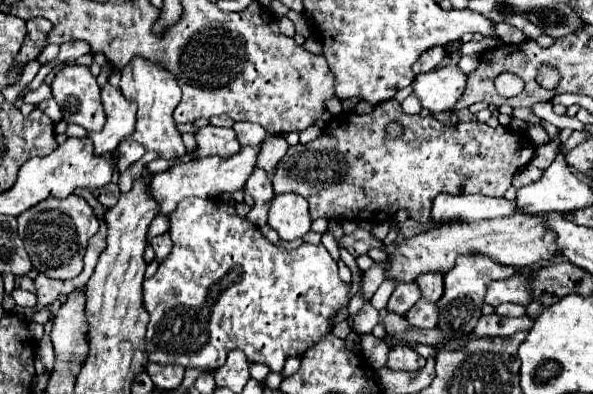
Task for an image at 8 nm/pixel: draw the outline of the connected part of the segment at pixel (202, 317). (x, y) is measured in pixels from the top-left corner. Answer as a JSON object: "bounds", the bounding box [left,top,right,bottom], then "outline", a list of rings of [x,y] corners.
{"bounds":[143,199,351,373],"outline":[[[183,199],[169,223],[173,251],[159,265],[157,273],[143,283],[143,305],[151,317],[145,351],[151,363],[213,371],[225,363],[229,351],[239,349],[251,363],[265,363],[279,373],[289,357],[301,357],[329,333],[337,311],[349,303],[351,283],[341,281],[337,263],[323,245],[303,243],[303,255],[299,249],[287,251],[277,247],[223,199]]]}

